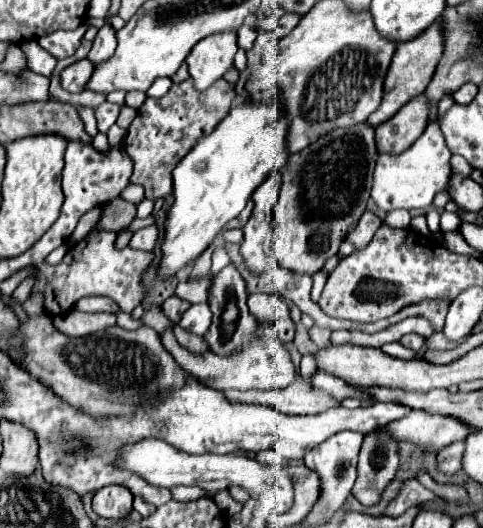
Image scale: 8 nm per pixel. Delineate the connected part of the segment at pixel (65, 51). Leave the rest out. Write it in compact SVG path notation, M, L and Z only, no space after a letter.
M88 23L80 25L74 31L54 31L50 35L40 37L38 45L42 49L46 49L52 57L64 59L64 57L70 57L80 47L80 41L82 41L82 37L84 37L86 31L88 31Z

